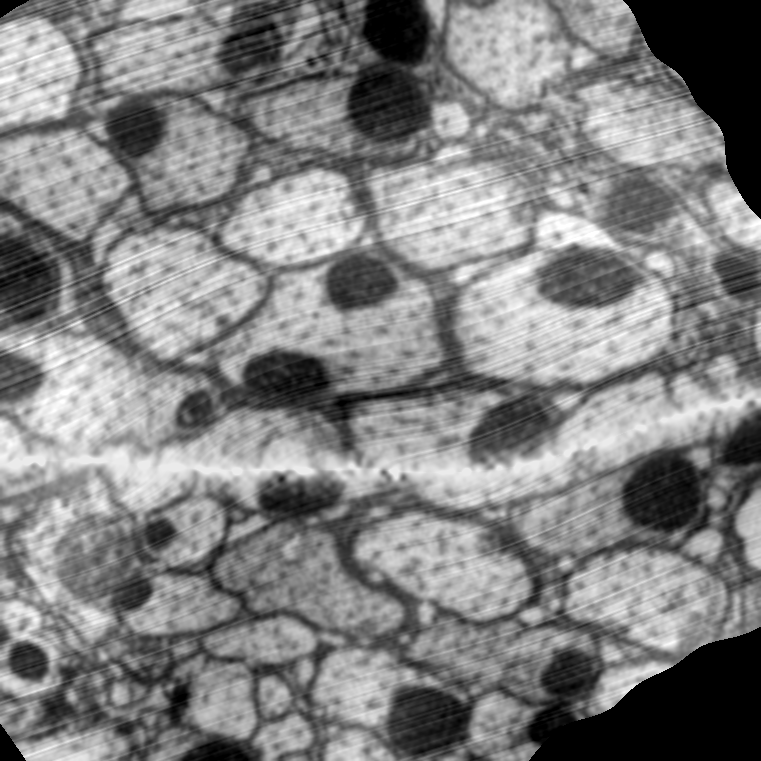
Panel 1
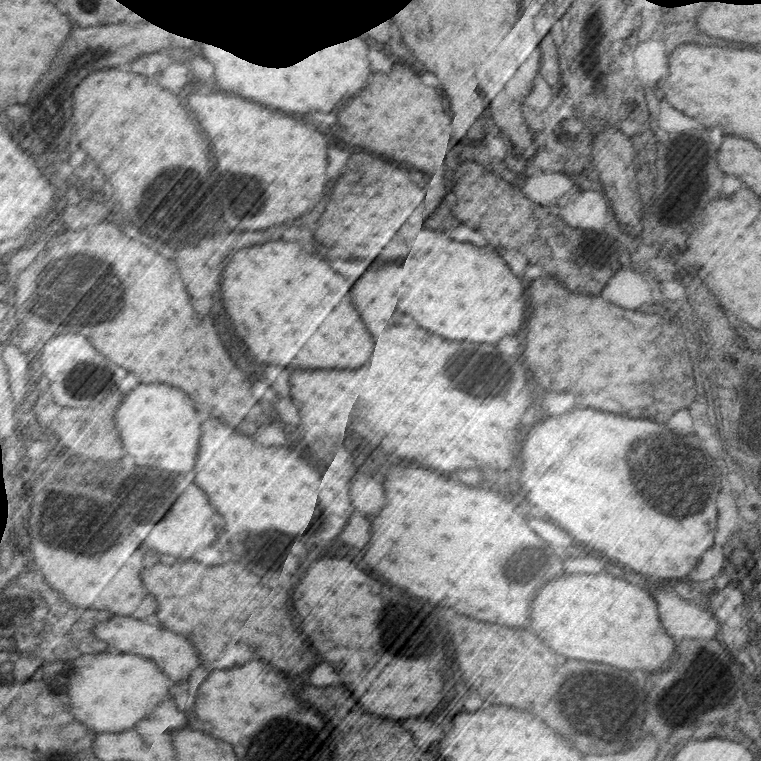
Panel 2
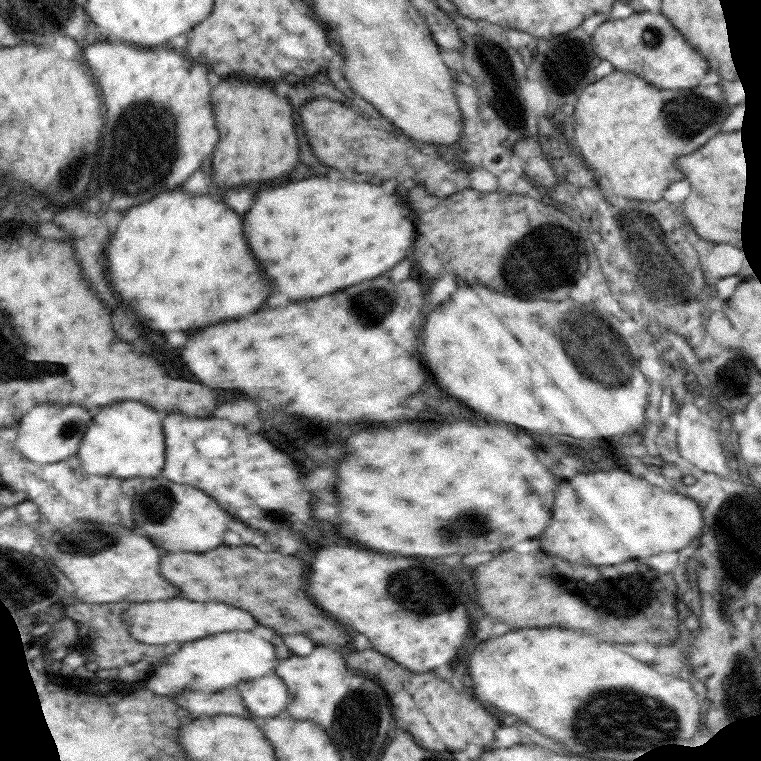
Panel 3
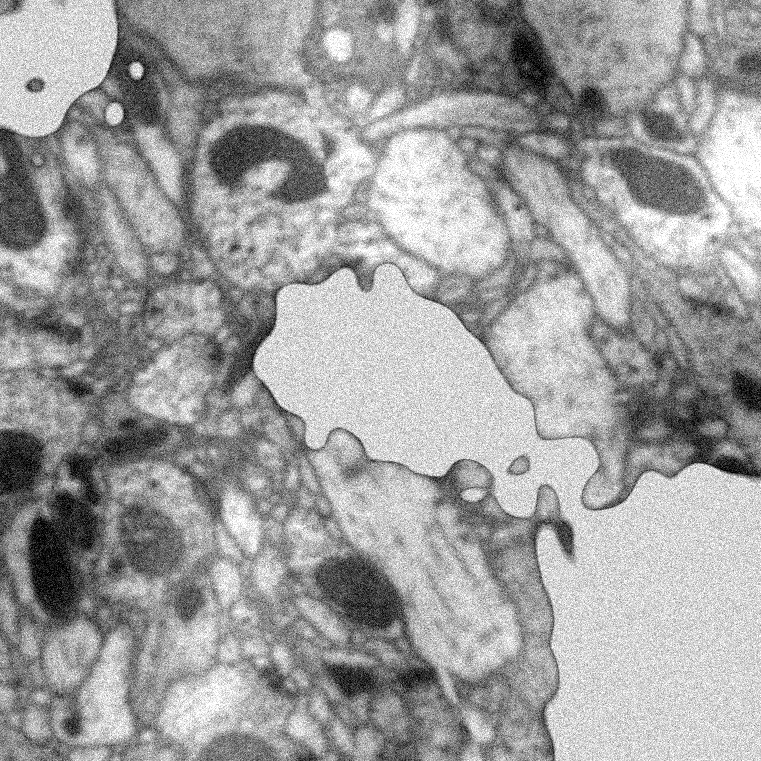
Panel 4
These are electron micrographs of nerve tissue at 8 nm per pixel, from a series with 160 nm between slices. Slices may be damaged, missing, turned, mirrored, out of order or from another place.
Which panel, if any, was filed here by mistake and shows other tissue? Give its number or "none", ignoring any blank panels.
4

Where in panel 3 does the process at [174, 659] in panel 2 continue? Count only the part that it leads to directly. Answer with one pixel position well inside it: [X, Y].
[155, 623]

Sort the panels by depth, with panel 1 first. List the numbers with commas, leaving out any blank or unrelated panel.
1, 2, 3

